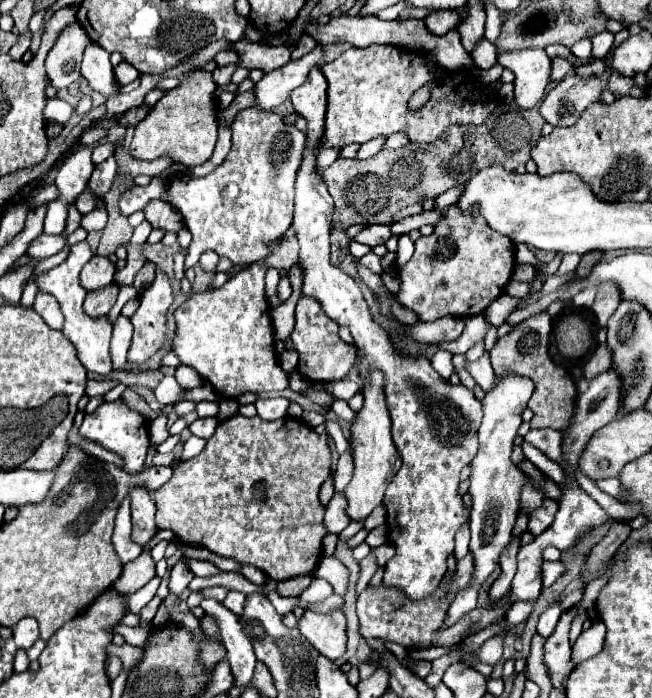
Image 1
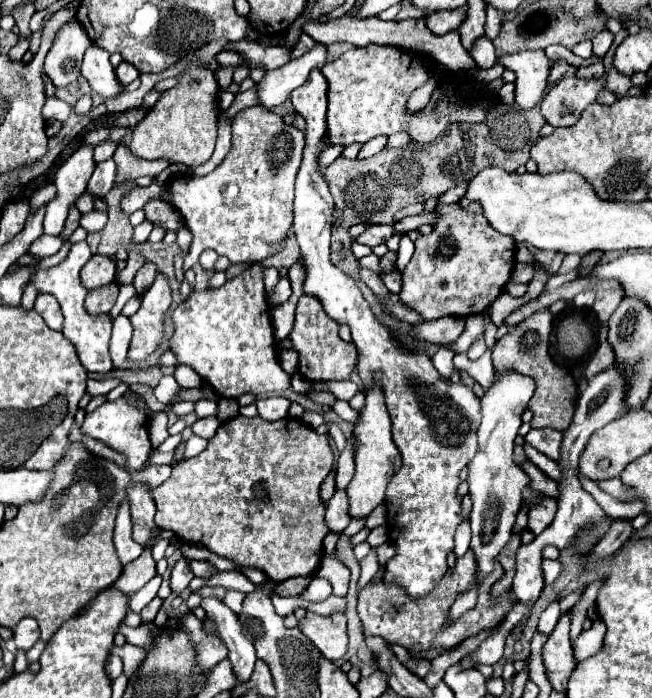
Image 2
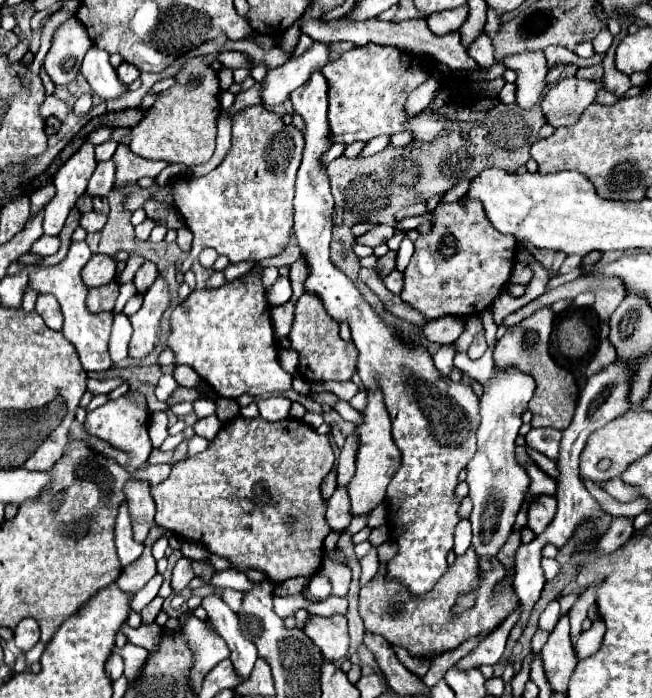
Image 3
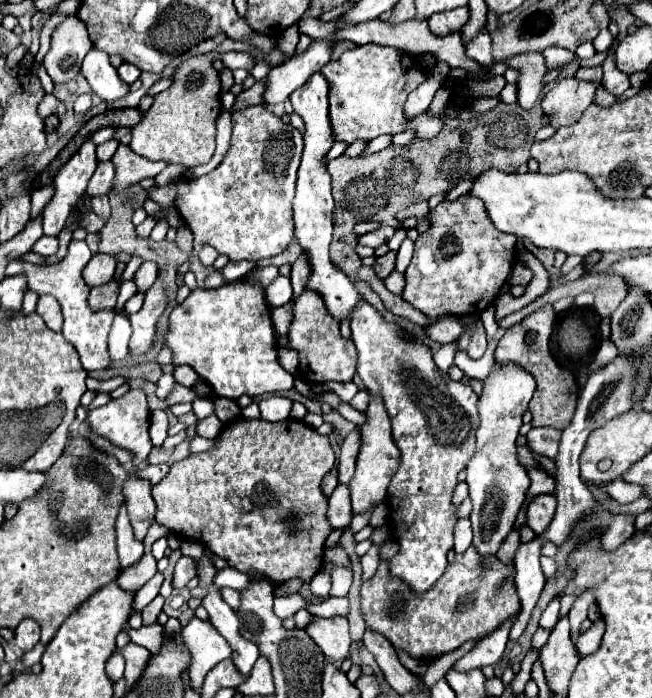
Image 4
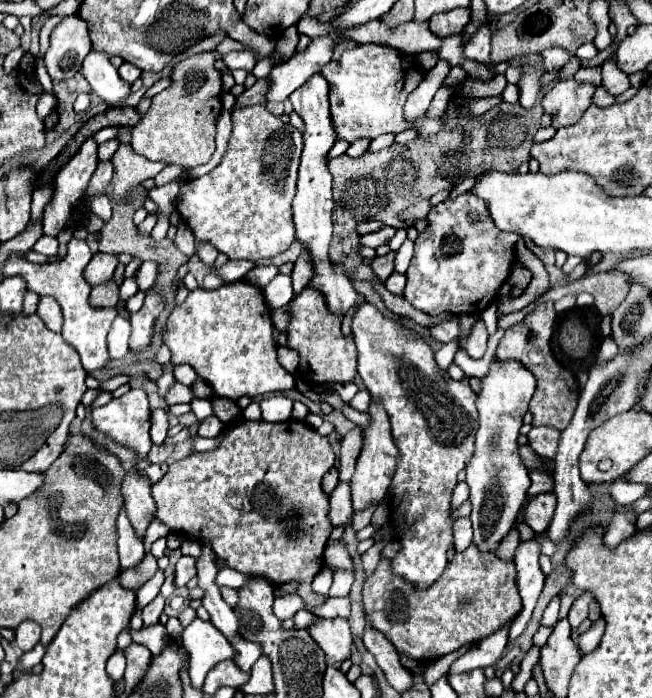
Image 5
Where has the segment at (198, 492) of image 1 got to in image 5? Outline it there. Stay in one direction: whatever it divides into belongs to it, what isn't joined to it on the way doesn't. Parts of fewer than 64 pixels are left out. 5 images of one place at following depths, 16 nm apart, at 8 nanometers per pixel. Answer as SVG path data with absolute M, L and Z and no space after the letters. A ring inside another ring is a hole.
M240 420L224 430L224 442L210 452L196 452L168 466L160 482L152 486L152 498L158 504L158 520L172 532L212 542L216 556L242 574L260 574L274 586L298 582L296 594L304 600L306 610L322 606L326 596L312 590L312 580L324 568L324 548L332 534L328 518L330 498L322 490L322 476L334 464L334 452L326 436L316 434L304 422L250 422Z

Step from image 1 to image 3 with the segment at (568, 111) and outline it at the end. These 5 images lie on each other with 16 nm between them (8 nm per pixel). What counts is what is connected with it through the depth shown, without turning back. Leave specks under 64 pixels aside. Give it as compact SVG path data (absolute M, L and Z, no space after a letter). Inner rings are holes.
M562 78L542 98L540 106L544 116L554 128L572 126L580 120L582 112L594 102L602 82Z

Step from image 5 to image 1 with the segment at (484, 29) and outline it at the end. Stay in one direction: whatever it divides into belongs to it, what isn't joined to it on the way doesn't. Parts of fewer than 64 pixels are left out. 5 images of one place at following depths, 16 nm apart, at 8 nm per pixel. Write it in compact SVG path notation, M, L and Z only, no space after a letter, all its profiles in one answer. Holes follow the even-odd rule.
M486 38L478 40L476 48L470 52L470 56L475 56L475 60L480 60L480 69L488 70L496 64L496 48L492 42Z

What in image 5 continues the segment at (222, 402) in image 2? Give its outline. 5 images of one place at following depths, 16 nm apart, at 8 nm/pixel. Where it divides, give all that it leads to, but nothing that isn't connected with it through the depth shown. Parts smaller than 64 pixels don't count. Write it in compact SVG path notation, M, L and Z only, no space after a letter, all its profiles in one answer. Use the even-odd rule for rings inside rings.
M213 397L211 399L213 405L213 413L220 421L227 424L235 420L240 414L241 410L236 402L228 400L227 398Z

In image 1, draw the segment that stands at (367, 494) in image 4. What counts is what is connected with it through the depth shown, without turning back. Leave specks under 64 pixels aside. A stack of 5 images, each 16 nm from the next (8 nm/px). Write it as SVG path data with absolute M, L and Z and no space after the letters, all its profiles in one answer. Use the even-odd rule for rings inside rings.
M372 372L370 380L362 388L364 406L358 410L358 418L352 424L352 450L354 450L354 476L346 486L344 494L348 498L348 516L352 520L364 520L378 504L384 500L384 492L392 476L400 468L400 454L390 436L390 414L384 402L382 376L380 372Z

